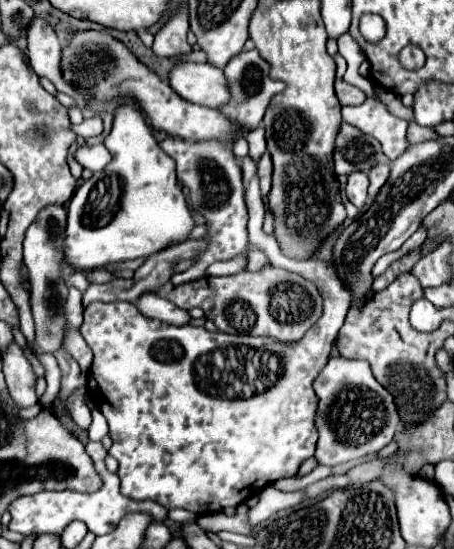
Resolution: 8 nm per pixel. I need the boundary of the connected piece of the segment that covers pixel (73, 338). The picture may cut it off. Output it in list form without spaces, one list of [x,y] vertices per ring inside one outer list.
[[[69,329],[67,335],[65,335],[65,341],[63,341],[63,347],[65,351],[79,363],[81,371],[89,371],[91,367],[91,349],[87,347],[85,339],[81,337],[79,329]]]

